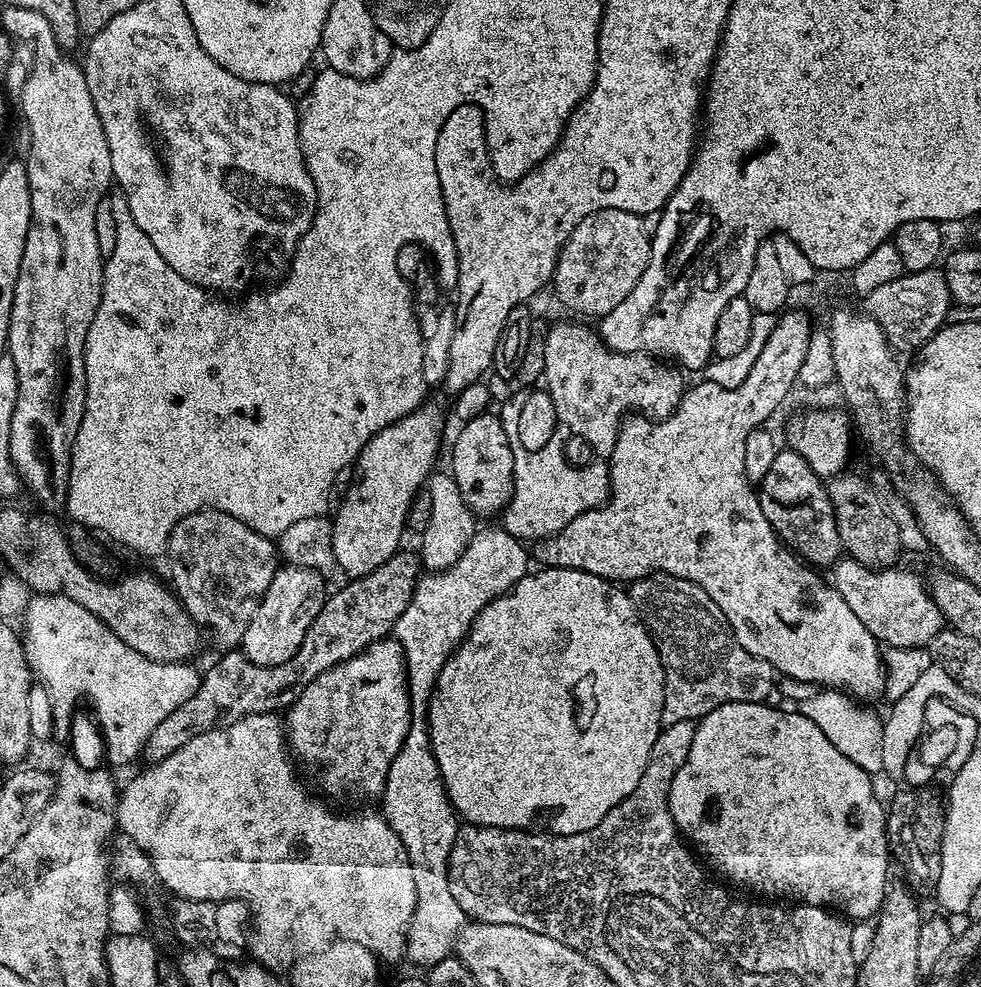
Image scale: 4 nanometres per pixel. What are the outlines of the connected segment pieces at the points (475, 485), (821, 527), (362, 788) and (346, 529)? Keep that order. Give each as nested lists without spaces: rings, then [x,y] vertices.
[[[491,411],[459,425],[460,433],[452,444],[450,473],[462,492],[466,506],[477,517],[503,513],[514,490],[514,454],[505,421]]]
[[[793,448],[777,451],[774,463],[758,482],[758,495],[766,522],[776,531],[777,537],[801,560],[812,566],[831,566],[841,559],[842,545],[834,506],[828,497],[825,481]]]
[[[394,638],[375,640],[372,645],[351,656],[346,662],[318,674],[287,709],[286,747],[301,760],[332,796],[349,796],[352,800],[379,797],[384,790],[390,762],[404,745],[412,721],[412,703],[408,697],[408,671],[404,668],[404,651]]]
[[[421,406],[374,434],[356,458],[356,477],[336,516],[331,517],[336,567],[345,572],[345,577],[370,574],[370,570],[382,566],[401,547],[400,535],[416,500],[416,491],[427,485],[440,456],[444,420],[428,407]]]

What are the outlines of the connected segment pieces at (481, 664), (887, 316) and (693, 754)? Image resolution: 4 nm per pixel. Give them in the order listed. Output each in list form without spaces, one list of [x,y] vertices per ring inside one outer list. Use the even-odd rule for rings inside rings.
[[[541,567],[539,571],[529,571],[509,592],[491,600],[476,615],[467,636],[456,645],[452,659],[442,666],[436,679],[436,690],[428,703],[428,733],[448,800],[461,821],[477,824],[480,828],[528,830],[543,812],[548,812],[547,827],[555,835],[569,836],[594,830],[614,806],[634,794],[634,786],[638,786],[638,778],[642,778],[642,770],[646,770],[650,750],[654,750],[654,742],[662,727],[664,667],[656,643],[652,641],[652,633],[640,621],[636,605],[623,587],[577,568]]]
[[[935,267],[921,272],[910,272],[899,276],[894,282],[886,282],[886,286],[878,286],[878,290],[874,290],[866,298],[866,304],[867,315],[871,316],[874,322],[878,322],[893,349],[916,350],[939,328],[944,327],[949,319],[948,307],[953,307],[954,301],[950,294],[950,286],[946,286],[943,271]]]
[[[730,702],[729,704],[723,704],[718,706],[714,710],[710,710],[710,714],[706,714],[696,724],[694,730],[694,742],[690,742],[690,754],[686,754],[686,762],[682,762],[682,766],[678,770],[678,774],[674,774],[674,782],[670,786],[670,814],[674,818],[676,823],[676,831],[680,833],[681,837],[705,861],[709,860],[716,868],[721,868],[730,879],[736,884],[745,884],[748,888],[753,888],[756,892],[761,892],[761,897],[764,898],[776,898],[772,896],[793,896],[793,901],[801,904],[809,904],[815,908],[827,908],[829,910],[835,910],[839,915],[847,918],[852,922],[868,922],[873,919],[879,913],[880,907],[884,905],[884,897],[889,891],[890,883],[888,884],[888,864],[890,865],[890,849],[888,847],[888,831],[886,830],[886,822],[884,821],[886,815],[885,805],[880,804],[880,800],[876,797],[876,792],[872,789],[873,777],[866,770],[862,770],[862,766],[858,766],[854,762],[850,762],[850,758],[846,758],[846,754],[842,754],[838,750],[838,746],[834,746],[834,742],[830,742],[830,738],[826,738],[826,734],[822,734],[822,730],[818,730],[818,726],[814,726],[814,722],[810,722],[810,718],[806,718],[799,710],[792,710],[792,712],[783,712],[780,708],[771,708],[771,703],[761,702],[755,704],[754,702]]]

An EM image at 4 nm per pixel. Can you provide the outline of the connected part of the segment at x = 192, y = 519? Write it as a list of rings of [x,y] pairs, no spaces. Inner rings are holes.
[[[201,508],[199,512],[194,514],[186,514],[186,518],[182,518],[174,526],[174,530],[168,536],[168,547],[166,549],[166,557],[168,556],[168,568],[172,571],[171,587],[180,598],[181,604],[190,614],[190,618],[194,618],[194,622],[200,625],[201,629],[206,630],[212,635],[214,643],[220,647],[220,650],[236,650],[243,645],[244,635],[246,634],[246,626],[250,626],[250,618],[254,618],[254,610],[258,610],[258,606],[262,602],[262,598],[266,594],[266,590],[270,586],[270,582],[274,578],[278,567],[278,548],[275,543],[267,536],[259,536],[254,529],[246,526],[238,518],[232,516],[231,511],[222,508]]]

